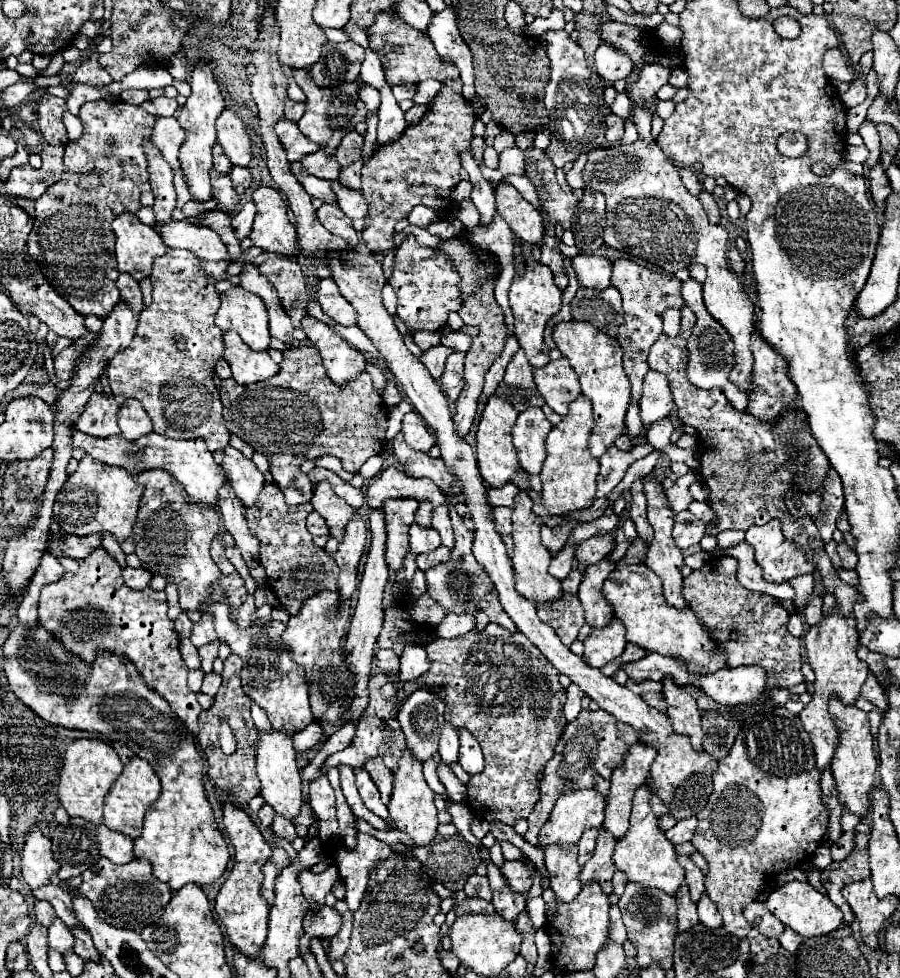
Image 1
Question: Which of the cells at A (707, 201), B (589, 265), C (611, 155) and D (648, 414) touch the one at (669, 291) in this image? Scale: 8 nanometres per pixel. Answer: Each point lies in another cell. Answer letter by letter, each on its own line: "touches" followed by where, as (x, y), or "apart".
A: apart
B: touches (611, 273)
C: touches (663, 270)
D: touches (642, 383)

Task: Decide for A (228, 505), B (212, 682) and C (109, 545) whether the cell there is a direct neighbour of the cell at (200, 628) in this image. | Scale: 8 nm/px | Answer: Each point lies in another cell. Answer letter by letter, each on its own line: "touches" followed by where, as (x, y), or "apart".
A: apart
B: apart
C: apart

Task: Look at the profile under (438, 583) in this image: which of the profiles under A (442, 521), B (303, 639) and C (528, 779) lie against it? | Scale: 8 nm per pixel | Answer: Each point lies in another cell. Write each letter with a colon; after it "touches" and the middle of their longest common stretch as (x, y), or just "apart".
A: touches (452, 528)
B: apart
C: touches (482, 629)

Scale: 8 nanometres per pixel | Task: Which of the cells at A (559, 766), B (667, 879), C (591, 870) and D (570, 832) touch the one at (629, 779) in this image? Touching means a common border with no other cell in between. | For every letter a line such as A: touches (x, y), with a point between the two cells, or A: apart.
A: touches (622, 759)
B: touches (630, 811)
C: touches (609, 832)
D: touches (604, 812)

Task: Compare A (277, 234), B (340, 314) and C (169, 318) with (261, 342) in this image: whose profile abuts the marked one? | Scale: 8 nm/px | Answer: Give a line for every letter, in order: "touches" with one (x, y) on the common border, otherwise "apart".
A: apart
B: apart
C: touches (216, 313)

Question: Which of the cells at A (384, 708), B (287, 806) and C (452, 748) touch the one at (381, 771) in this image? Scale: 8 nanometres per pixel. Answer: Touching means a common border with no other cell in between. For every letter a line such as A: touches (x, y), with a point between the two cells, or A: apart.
A: apart
B: apart
C: apart

